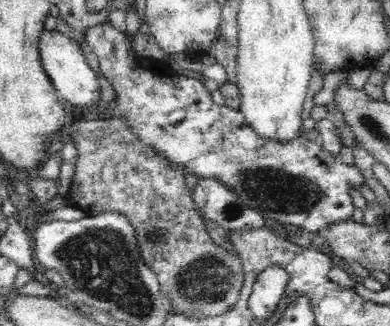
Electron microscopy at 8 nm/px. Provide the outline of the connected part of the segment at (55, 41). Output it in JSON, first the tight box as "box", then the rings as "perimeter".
{"box":[37,30,100,106],"perimeter":[[[42,30],[37,38],[37,52],[45,76],[52,81],[52,88],[57,90],[62,101],[70,102],[74,106],[90,106],[100,100],[98,76],[88,65],[79,43],[57,30]]]}

